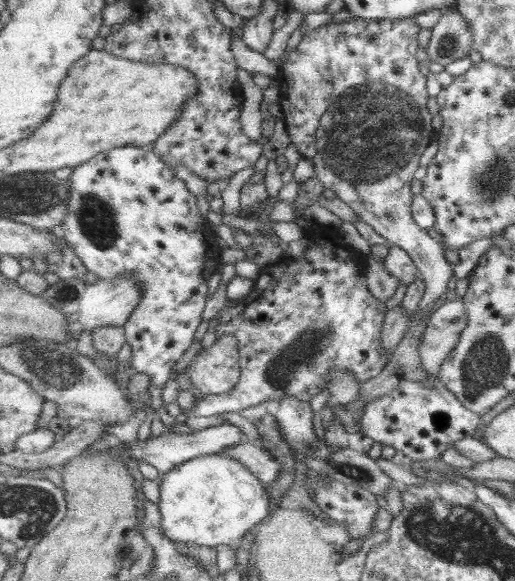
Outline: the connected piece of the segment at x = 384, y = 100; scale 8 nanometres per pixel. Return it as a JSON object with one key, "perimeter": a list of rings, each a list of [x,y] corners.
{"perimeter":[[[352,17],[347,22],[332,23],[319,26],[306,32],[296,48],[287,55],[281,63],[280,75],[278,77],[280,85],[279,103],[282,105],[284,113],[284,124],[288,128],[291,144],[294,145],[300,156],[312,160],[315,167],[315,176],[322,181],[326,189],[333,191],[337,198],[348,204],[356,214],[361,216],[361,220],[372,227],[376,233],[388,240],[390,245],[402,247],[413,258],[415,265],[419,268],[420,276],[426,285],[426,292],[420,302],[417,312],[414,315],[430,315],[438,308],[450,295],[448,282],[454,277],[454,264],[447,259],[444,246],[436,241],[427,231],[416,224],[412,216],[414,172],[421,166],[421,159],[430,147],[431,140],[437,134],[432,128],[432,114],[428,110],[428,90],[426,90],[426,71],[416,58],[418,50],[418,34],[423,28],[417,23],[416,17],[398,20],[367,20],[364,18]]]}

